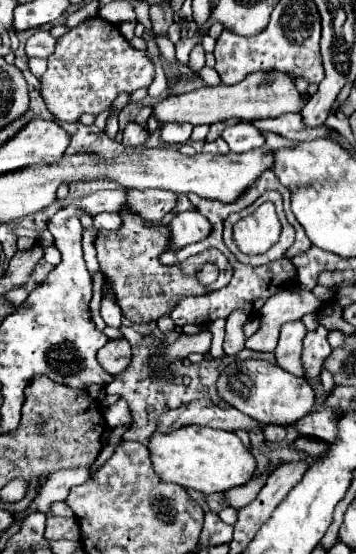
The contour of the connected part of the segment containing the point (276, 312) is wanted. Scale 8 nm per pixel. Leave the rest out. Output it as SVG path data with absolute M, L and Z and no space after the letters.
M300 287L280 289L278 293L268 297L262 309L258 311L260 327L250 339L246 339L246 347L254 351L274 351L280 327L286 321L302 319L304 313L318 311L320 305L322 303L306 289Z

